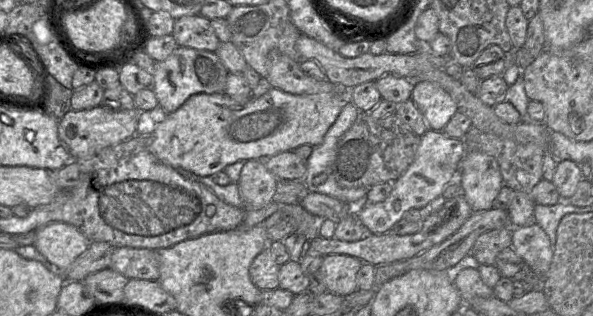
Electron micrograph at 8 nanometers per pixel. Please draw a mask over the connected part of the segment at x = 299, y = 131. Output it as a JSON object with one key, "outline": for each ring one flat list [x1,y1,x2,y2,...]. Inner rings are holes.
{"outline":[[273,87,260,97,251,94,247,101,236,101,226,93,199,93,189,97,177,110,169,113,149,136,144,137,147,137,148,149,162,162,199,176,212,176,239,160,266,158,294,151,304,144,313,147,321,144,348,100,342,93,296,95]]}

